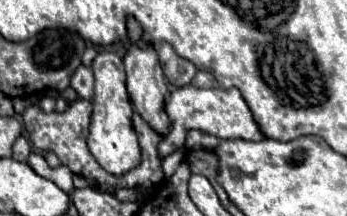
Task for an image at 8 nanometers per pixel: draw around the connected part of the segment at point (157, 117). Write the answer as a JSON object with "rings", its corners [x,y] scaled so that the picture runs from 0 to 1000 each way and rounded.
{"rings":[[[369,79],[369,255],[357,273],[357,301],[363,301],[363,347],[369,347],[369,440],[375,440],[375,468],[380,468],[380,495],[386,514],[455,616],[455,625],[484,625],[496,569],[490,569],[490,542],[478,532],[473,514],[473,477],[478,477],[478,431],[484,431],[484,403],[478,403],[478,375],[473,375],[473,338],[467,338],[467,310],[455,292],[455,255],[450,255],[450,227],[438,208],[427,208],[421,227],[403,227],[392,218],[386,199],[403,181],[403,116],[392,106],[386,79]]]}

